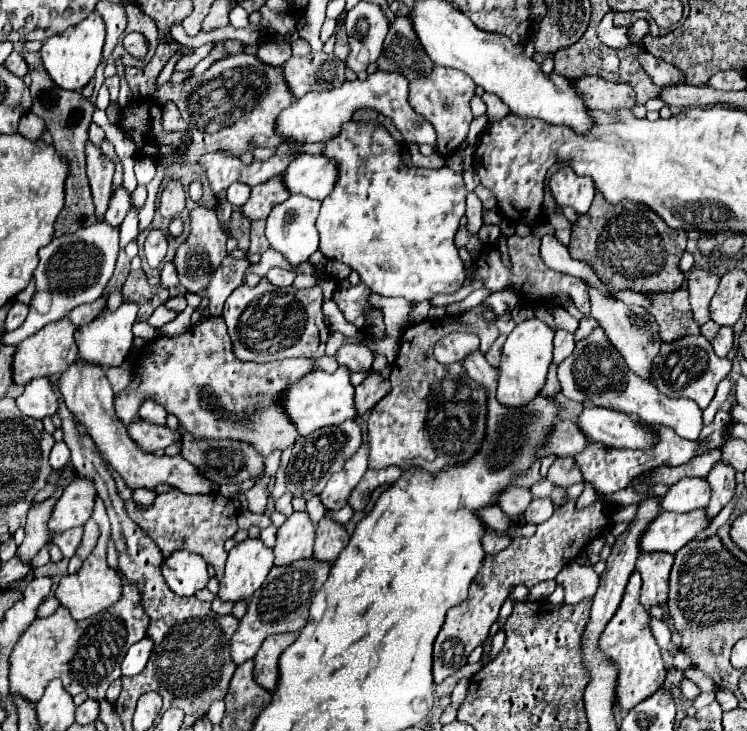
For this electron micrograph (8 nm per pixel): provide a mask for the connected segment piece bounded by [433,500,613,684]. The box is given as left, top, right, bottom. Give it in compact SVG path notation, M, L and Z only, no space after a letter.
M601 500L593 502L583 510L575 510L575 504L569 502L565 506L555 508L553 516L537 526L535 536L515 538L511 546L507 546L499 554L485 556L483 568L479 570L469 588L469 598L447 612L445 624L435 640L433 648L435 684L443 682L447 676L461 670L467 664L467 658L475 650L475 646L481 646L487 640L489 628L495 624L499 608L503 606L511 586L525 584L527 588L533 588L543 580L553 580L563 566L567 566L573 558L577 558L583 552L583 548L589 544L593 536L601 536L607 530L611 514L613 514L611 508Z

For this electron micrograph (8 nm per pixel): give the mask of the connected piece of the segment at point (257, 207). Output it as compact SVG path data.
M275 176L273 180L267 180L265 184L251 188L251 198L241 206L241 212L249 220L267 218L271 208L279 202L283 202L289 196L289 190L281 184L281 176Z

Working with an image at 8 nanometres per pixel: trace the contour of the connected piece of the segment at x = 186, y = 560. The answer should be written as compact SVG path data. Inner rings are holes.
M175 550L163 558L161 576L177 596L193 596L209 580L207 562L189 550Z

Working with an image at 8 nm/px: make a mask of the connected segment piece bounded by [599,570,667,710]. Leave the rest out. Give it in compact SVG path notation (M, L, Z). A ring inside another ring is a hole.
M635 570L633 576L629 578L629 584L625 588L623 600L615 612L615 616L609 620L607 628L601 634L599 646L601 650L619 666L619 676L617 676L617 706L621 710L631 710L635 704L641 700L649 698L657 688L663 686L667 668L661 658L661 650L657 646L657 640L649 628L651 614L645 606L639 602L639 590L641 590L641 576Z

